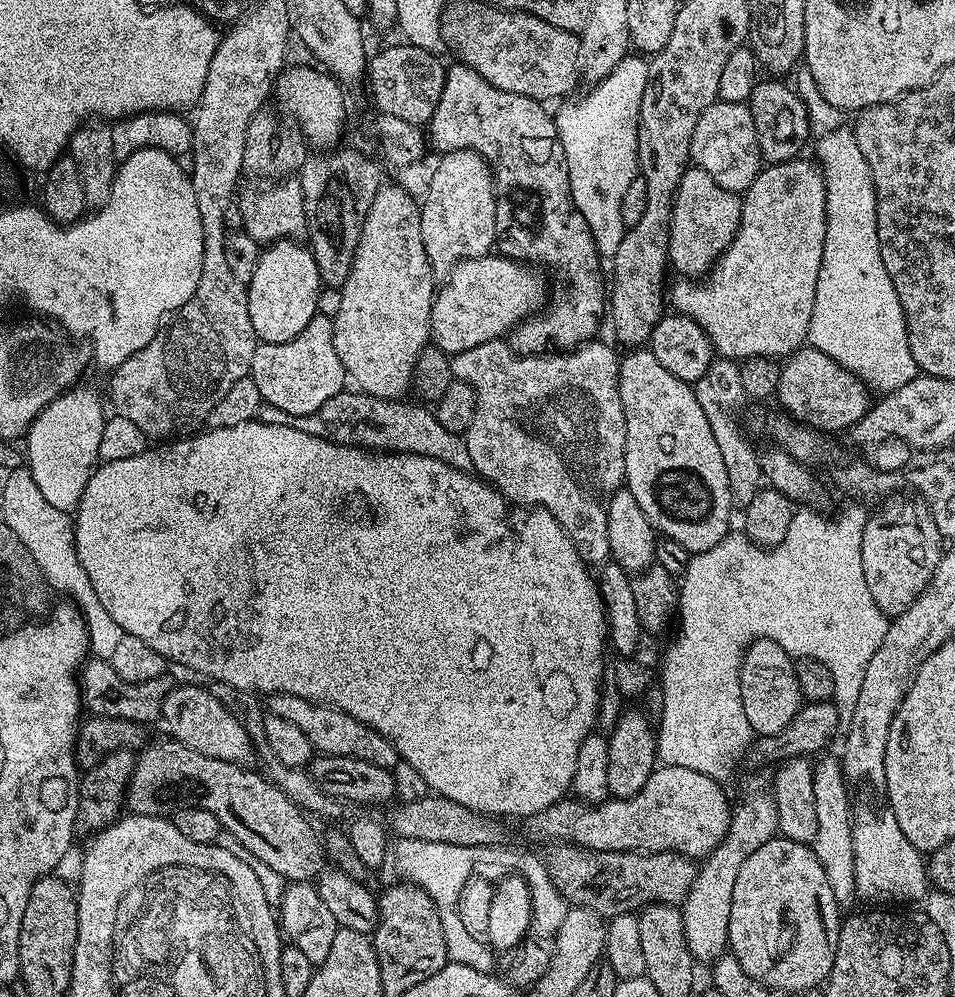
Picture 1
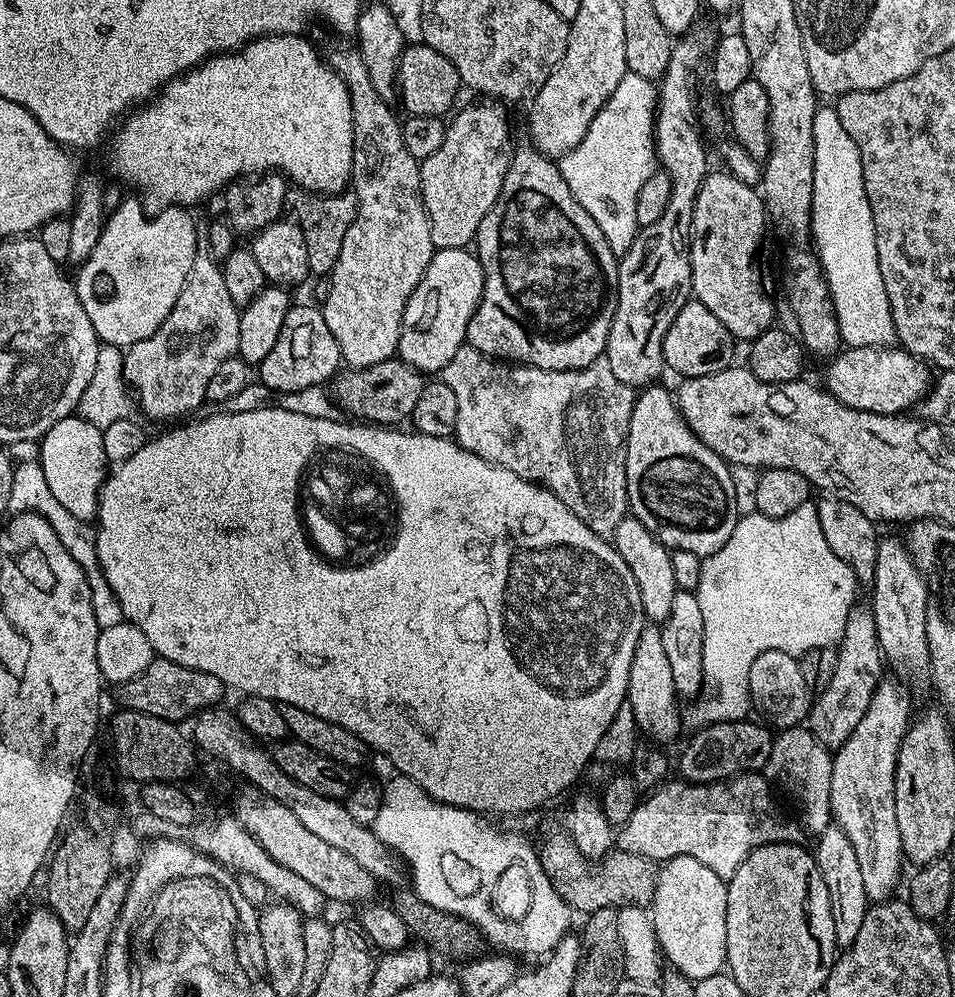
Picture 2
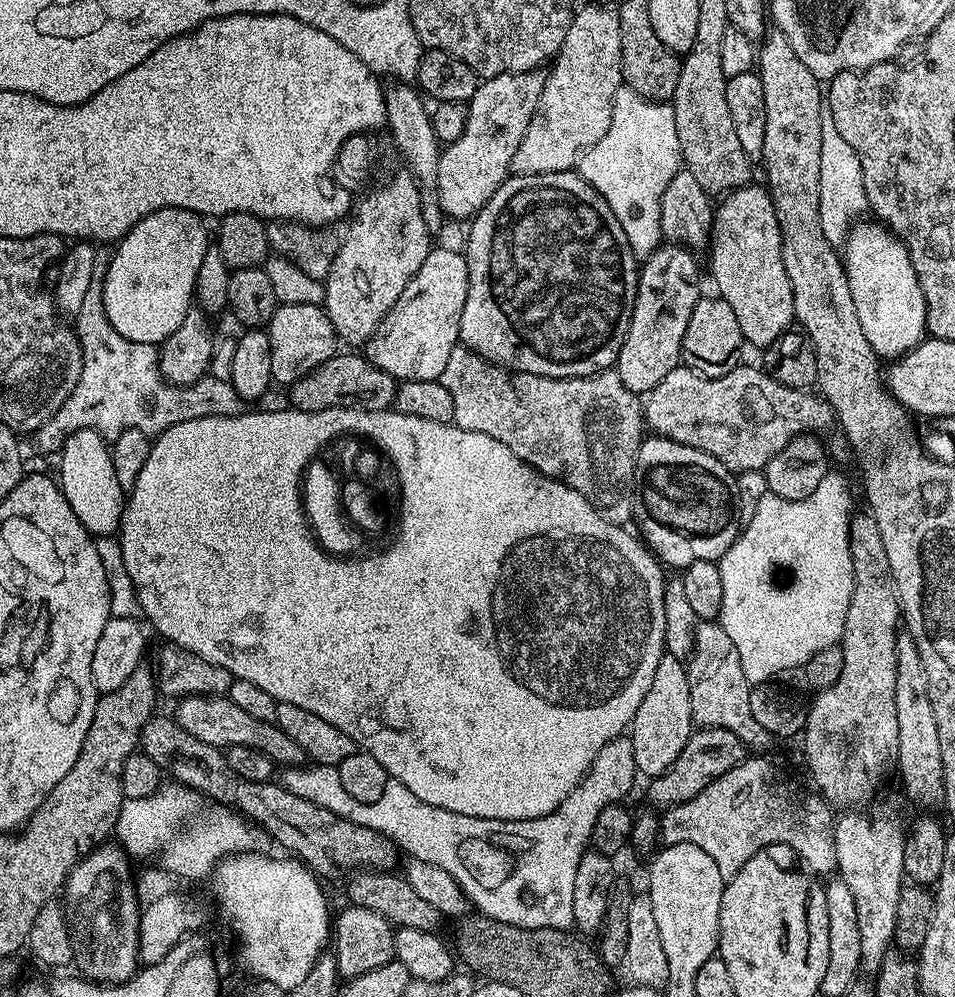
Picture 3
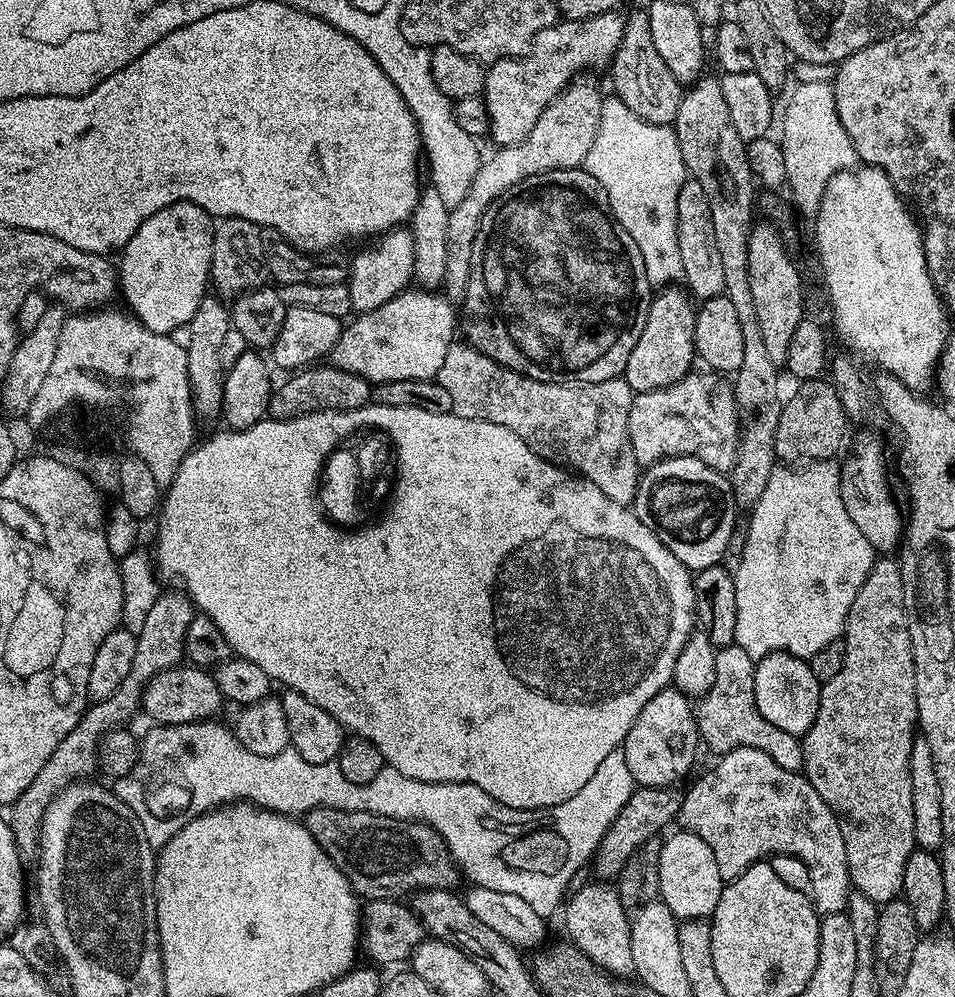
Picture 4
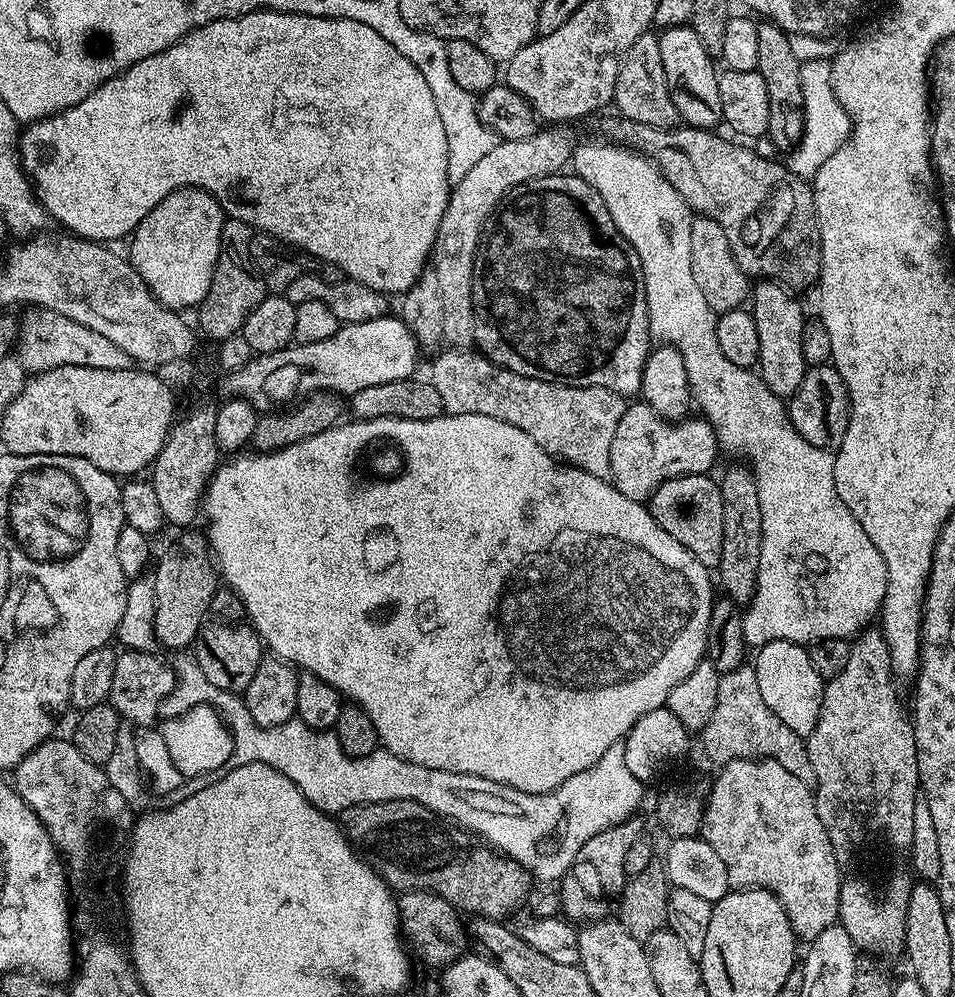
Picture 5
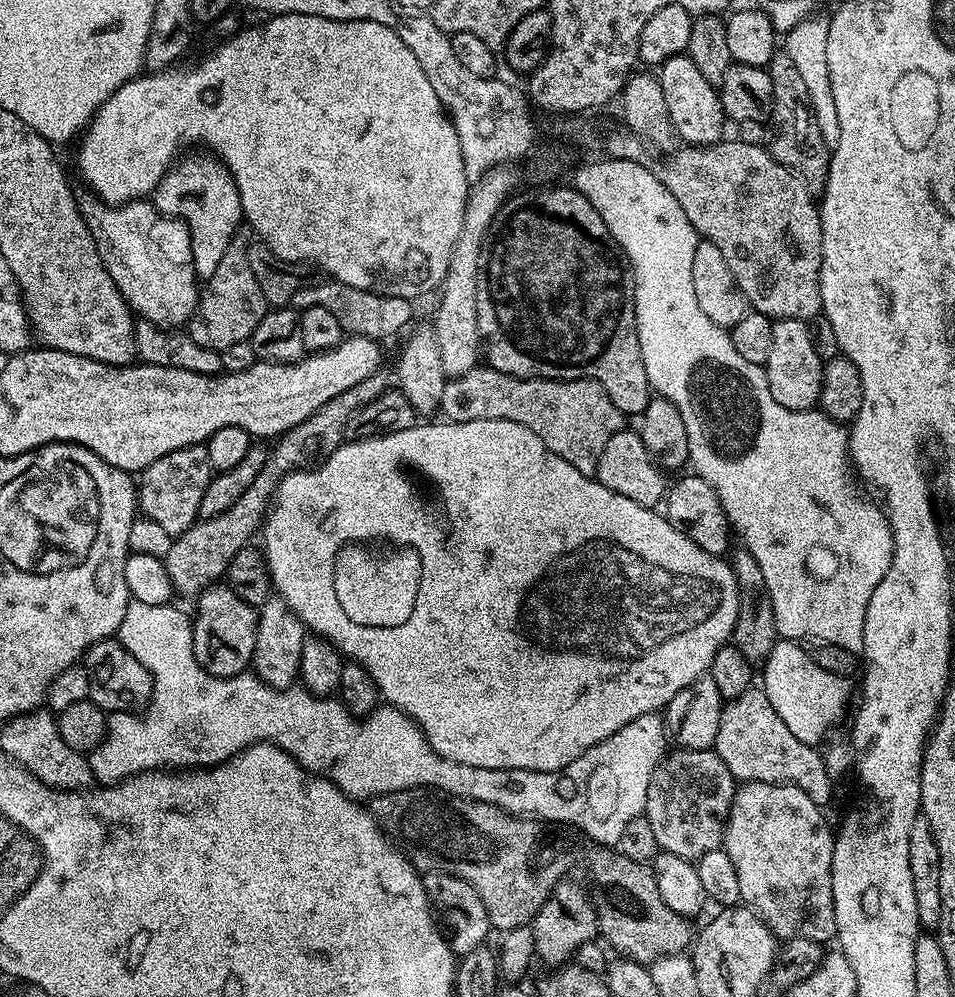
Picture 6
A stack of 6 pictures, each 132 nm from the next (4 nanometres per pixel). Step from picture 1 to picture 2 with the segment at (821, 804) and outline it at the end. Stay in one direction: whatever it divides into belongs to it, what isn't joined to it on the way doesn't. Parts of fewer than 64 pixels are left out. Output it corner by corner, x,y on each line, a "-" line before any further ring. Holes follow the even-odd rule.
830,826
815,837
814,855
816,865
822,874
822,882
826,882
826,890
830,894
830,910
834,914
834,938
836,947
845,950
861,929
870,905
866,894
866,885
862,883
862,870
858,867
858,854
854,854
854,846
850,846
850,838
840,828

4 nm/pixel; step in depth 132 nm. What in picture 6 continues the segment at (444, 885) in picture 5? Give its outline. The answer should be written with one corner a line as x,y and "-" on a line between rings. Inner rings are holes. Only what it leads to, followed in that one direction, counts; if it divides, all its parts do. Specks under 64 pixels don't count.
407,788
390,794
373,796
370,811
376,819
376,825
384,835
403,852
404,857
416,867
416,871
441,872
454,874
478,892
482,906
486,908
488,923
497,933
503,934
515,927
531,925
540,907
548,901
548,895
557,884
561,883
564,871
568,868
572,856
568,851
572,844
568,840
556,840
549,848
544,848
536,856
537,821
532,818
513,816
503,812
498,806
463,800
461,796
449,796
427,788

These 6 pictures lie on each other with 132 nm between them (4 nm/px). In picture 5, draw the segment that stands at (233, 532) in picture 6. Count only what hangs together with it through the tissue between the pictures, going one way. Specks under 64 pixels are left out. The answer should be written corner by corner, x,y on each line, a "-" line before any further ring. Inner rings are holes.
188,532
185,536
178,537
177,540
161,554
160,561
156,564
156,572
154,571
154,575
152,576
152,585
154,586
154,594
156,595
156,613
154,614
154,634
156,635
156,644
159,645
159,647
162,646
164,648
180,648
176,650
187,649
184,648
187,644
188,647
195,645
196,637
199,636
201,628
203,628
206,623
206,617
209,615
212,607
212,599
214,598
214,594
216,593
216,589
218,587
218,572
214,567
214,560
210,555
210,549
206,543
205,537
201,535
201,533
199,536
196,532

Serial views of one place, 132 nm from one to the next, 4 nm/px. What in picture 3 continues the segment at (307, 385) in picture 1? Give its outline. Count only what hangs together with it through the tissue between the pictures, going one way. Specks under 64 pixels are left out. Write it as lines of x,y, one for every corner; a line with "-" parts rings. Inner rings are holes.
282,304
276,307
266,326
270,338
270,370
273,381
280,386
291,386
310,370
322,366
330,357
337,355
338,337
328,313
318,304
294,306

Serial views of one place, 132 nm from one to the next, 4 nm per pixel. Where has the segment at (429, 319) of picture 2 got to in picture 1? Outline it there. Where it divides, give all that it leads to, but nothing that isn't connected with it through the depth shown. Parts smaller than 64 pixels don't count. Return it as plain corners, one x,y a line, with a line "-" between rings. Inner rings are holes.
496,255
479,256
455,264
439,285
428,323
430,340
435,347
455,354
470,350
470,346
482,346
482,342
505,337
529,314
543,309
550,295
549,281
544,281
545,273
511,255

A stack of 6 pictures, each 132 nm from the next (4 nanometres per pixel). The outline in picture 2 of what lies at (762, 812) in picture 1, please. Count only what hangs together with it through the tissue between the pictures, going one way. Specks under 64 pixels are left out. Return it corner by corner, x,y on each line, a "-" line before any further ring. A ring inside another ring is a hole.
679,856
663,861
656,873
650,915
663,959
692,981
725,971
727,883
702,866
698,858

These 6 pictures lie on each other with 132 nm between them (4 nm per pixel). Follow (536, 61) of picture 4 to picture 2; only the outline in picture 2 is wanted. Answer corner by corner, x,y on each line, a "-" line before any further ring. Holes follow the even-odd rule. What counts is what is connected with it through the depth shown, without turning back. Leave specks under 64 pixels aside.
492,98
481,101
481,104
461,107
447,121
442,146
438,146
430,158
420,161
420,185
424,208
428,211
433,249
468,248
475,241
482,218
486,218
494,202
498,202
502,182
512,161
514,143
512,124
504,109
507,107

